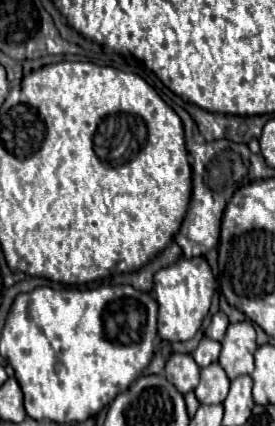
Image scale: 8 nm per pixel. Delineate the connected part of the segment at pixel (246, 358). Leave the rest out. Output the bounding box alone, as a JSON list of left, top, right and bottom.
[219,322,255,380]

